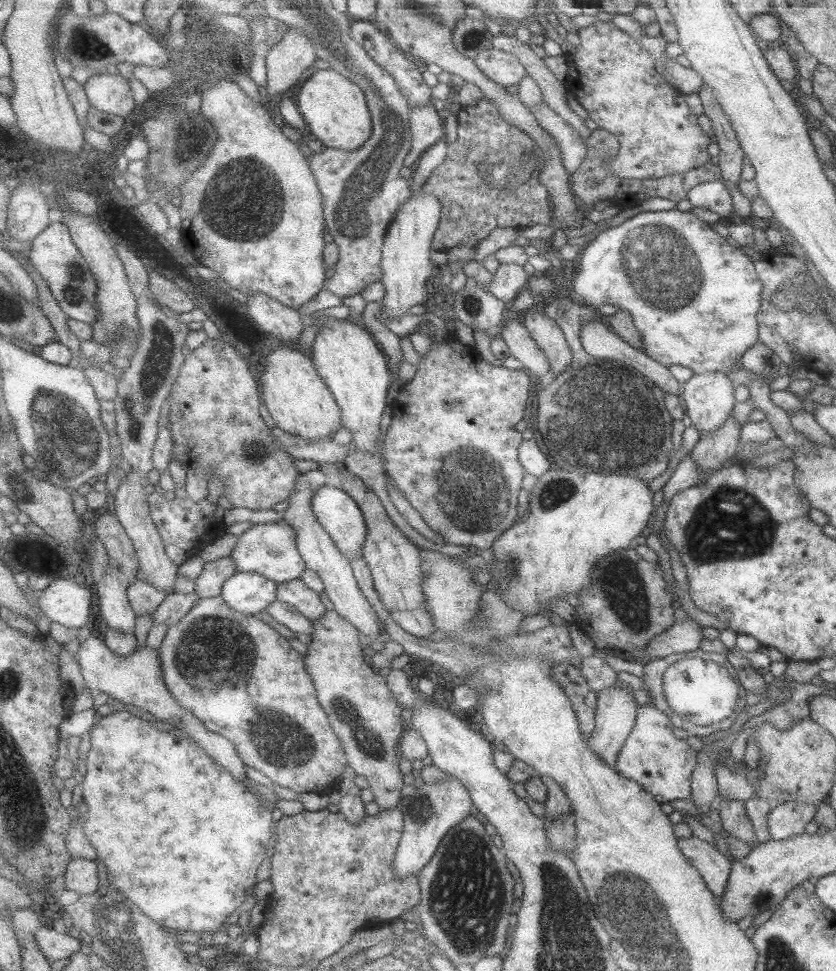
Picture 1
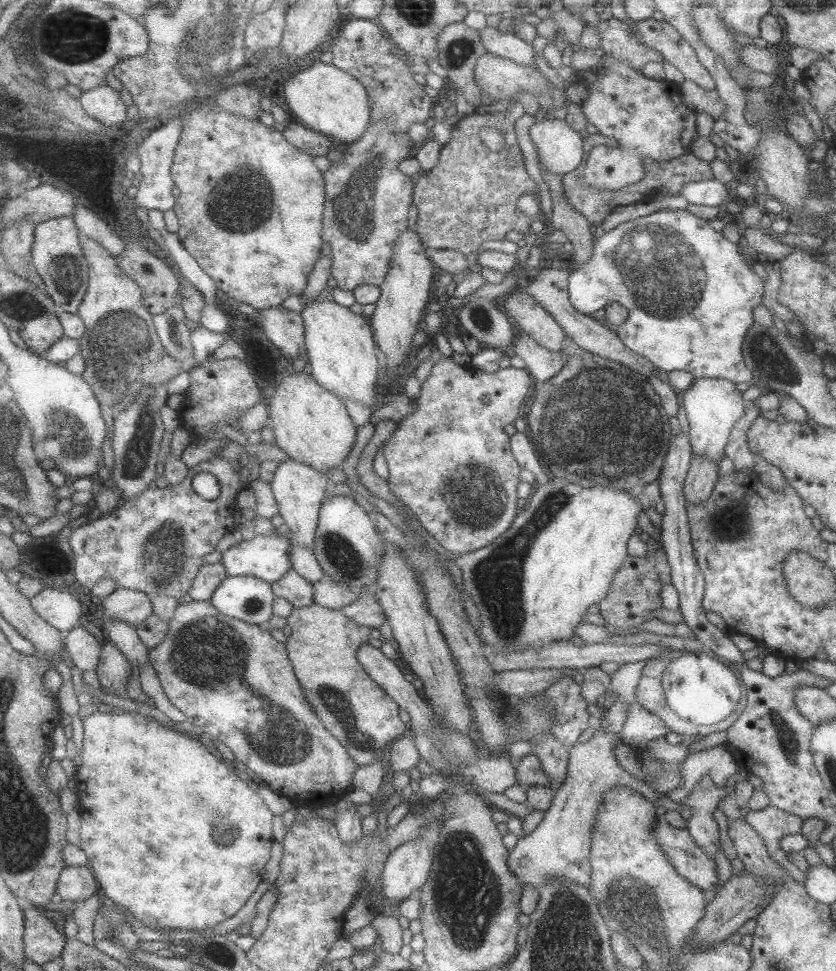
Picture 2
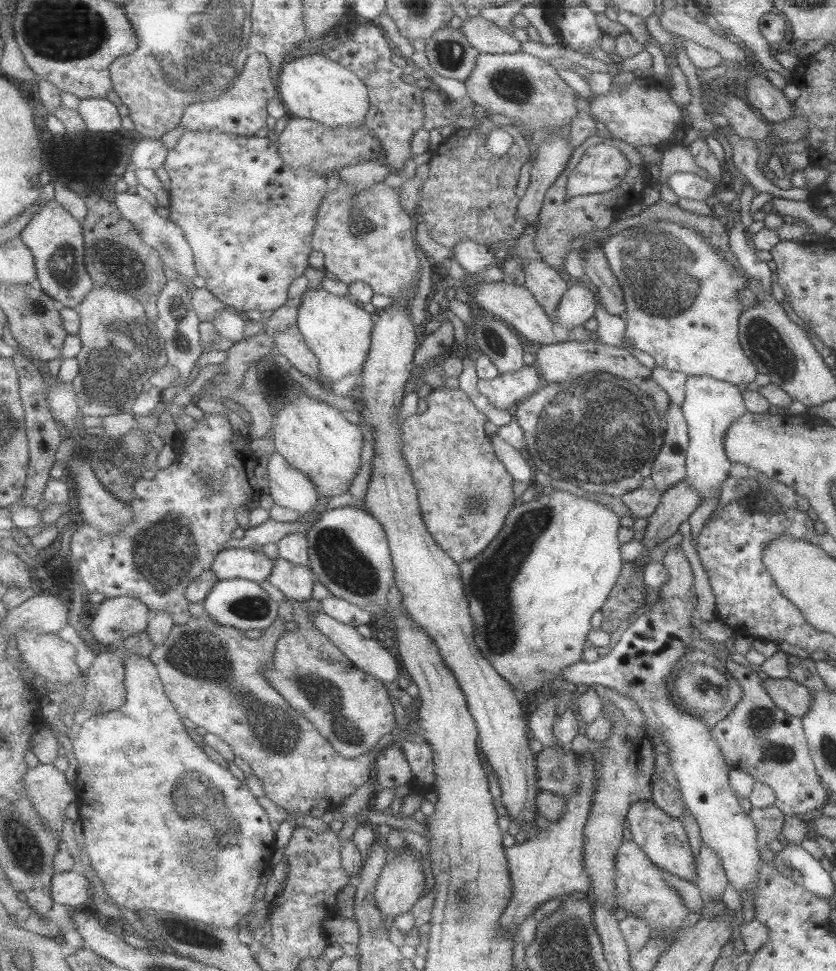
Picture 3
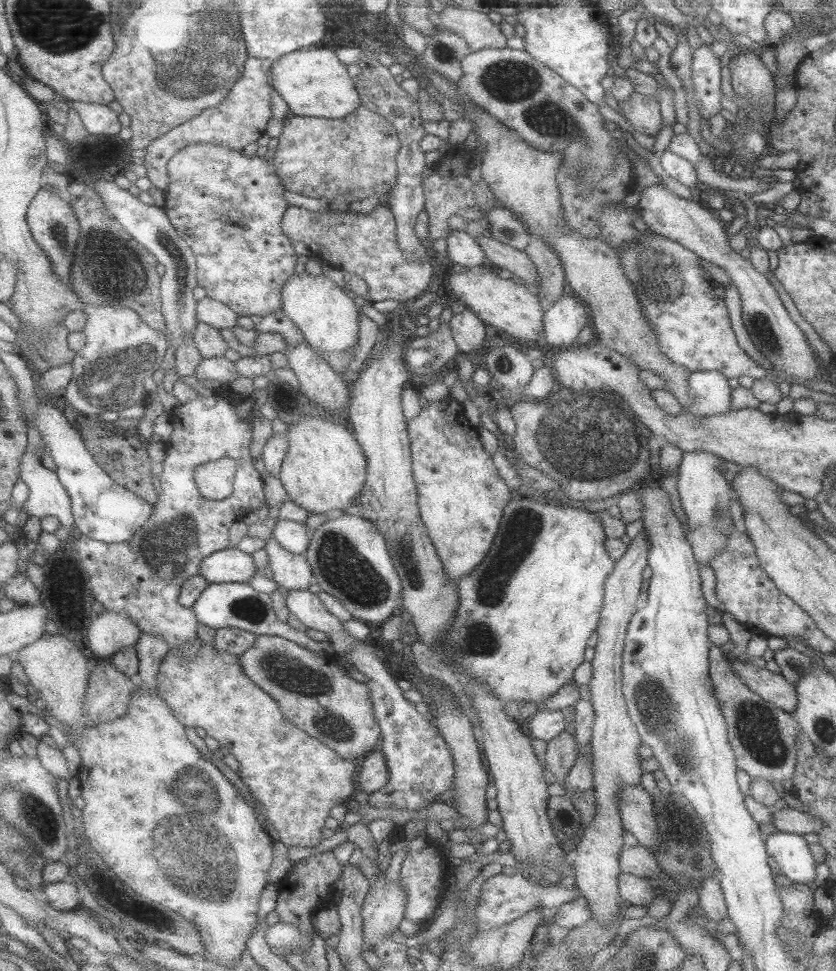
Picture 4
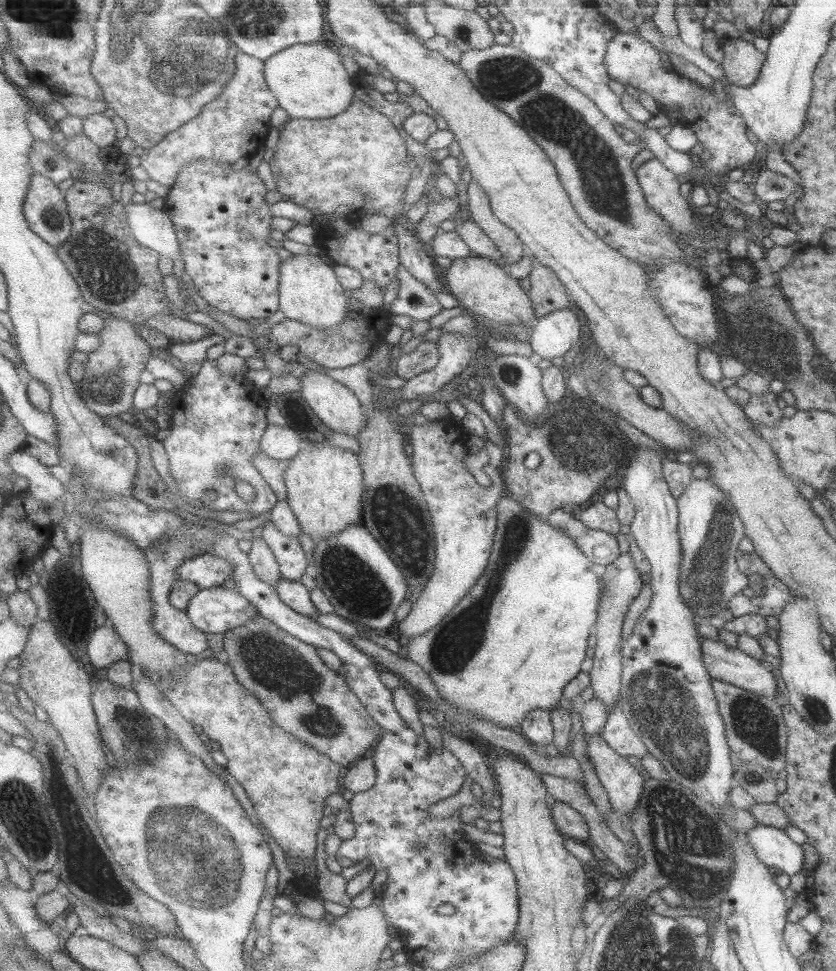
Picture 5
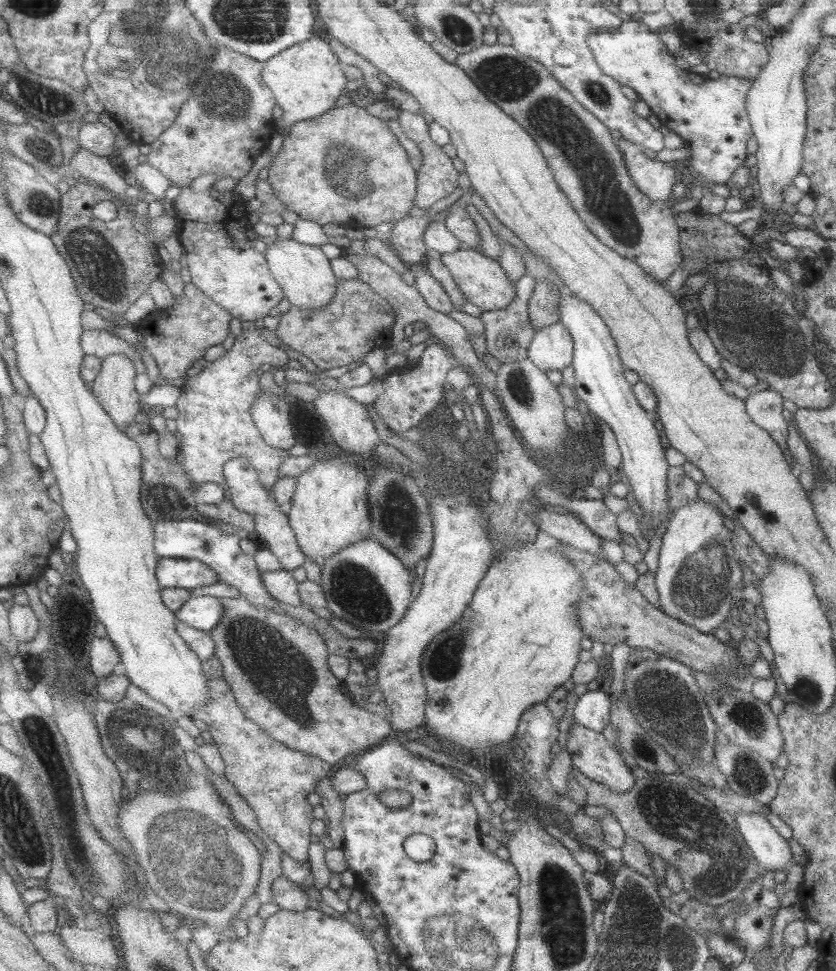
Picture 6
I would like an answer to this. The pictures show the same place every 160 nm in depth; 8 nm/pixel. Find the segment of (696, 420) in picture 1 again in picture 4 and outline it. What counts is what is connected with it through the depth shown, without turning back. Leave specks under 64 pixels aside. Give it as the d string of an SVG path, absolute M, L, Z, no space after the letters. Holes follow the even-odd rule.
M691 371L688 378L694 396L685 413L693 417L715 416L731 408L727 378L717 371ZM685 452L678 466L676 487L686 516L687 532L684 535L689 541L696 566L708 566L710 560L724 549L730 526L733 526L729 513L733 492L730 483L723 478L726 473L721 468L720 459L710 452Z

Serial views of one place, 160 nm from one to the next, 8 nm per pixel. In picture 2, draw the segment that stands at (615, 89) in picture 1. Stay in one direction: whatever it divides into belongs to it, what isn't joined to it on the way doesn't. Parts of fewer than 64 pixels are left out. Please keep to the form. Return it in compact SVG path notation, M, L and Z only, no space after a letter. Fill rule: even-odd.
M614 17L608 20L599 20L595 26L600 37L600 45L603 54L600 63L597 66L603 66L609 70L606 74L599 77L595 73L595 81L587 85L587 96L581 102L580 108L586 116L587 123L592 124L597 129L597 133L602 136L613 138L617 142L617 147L605 147L604 145L595 146L589 150L589 153L583 160L583 170L581 176L577 176L579 184L585 187L595 187L595 189L607 189L615 191L623 189L629 184L636 183L642 179L643 160L663 160L669 161L690 152L691 142L698 135L697 125L695 125L695 112L686 104L683 104L680 95L680 85L664 79L654 80L641 74L641 68L644 64L651 61L661 63L662 56L652 48L649 48L643 42L635 38L631 28L621 20ZM609 55L612 62L606 62L606 56Z

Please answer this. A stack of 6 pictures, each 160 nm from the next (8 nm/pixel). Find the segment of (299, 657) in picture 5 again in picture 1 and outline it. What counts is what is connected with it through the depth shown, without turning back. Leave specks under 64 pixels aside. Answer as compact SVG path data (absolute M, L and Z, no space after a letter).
M333 610L321 616L321 620L315 620L313 627L304 661L316 682L321 706L328 712L333 730L344 745L350 766L357 774L367 777L369 789L381 809L395 808L401 800L401 788L405 786L397 756L397 746L408 730L403 722L402 703L389 689L388 678L377 673L363 652L361 632L355 624Z

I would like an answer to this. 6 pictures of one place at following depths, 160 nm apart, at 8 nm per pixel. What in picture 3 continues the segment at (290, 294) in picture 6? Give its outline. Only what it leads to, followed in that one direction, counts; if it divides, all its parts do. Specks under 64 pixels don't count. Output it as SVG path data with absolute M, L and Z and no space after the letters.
M322 287L307 288L301 295L297 325L305 342L320 360L322 383L329 386L347 374L361 374L372 350L372 334L377 318L347 296L337 296Z

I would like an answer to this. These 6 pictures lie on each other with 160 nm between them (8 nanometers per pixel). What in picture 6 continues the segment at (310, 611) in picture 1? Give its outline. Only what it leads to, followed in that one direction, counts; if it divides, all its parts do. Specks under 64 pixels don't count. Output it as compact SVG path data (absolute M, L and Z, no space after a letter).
M245 457L231 459L228 463L225 463L224 473L235 506L241 512L252 514L255 517L255 538L273 551L286 571L292 572L295 568L303 566L307 555L299 544L296 532L290 523L289 515L281 508L273 491L260 481L260 474L257 468L252 465L252 462Z

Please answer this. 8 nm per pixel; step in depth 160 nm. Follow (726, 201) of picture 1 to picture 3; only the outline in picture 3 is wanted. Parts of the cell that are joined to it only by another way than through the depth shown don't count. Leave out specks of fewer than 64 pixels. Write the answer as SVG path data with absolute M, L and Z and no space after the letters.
M673 172L667 176L666 182L678 198L703 201L715 194L713 183L691 172Z

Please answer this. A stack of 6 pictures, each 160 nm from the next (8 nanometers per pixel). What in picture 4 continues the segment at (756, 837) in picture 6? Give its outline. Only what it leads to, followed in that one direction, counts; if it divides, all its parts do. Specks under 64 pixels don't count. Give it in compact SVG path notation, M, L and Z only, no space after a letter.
M776 831L764 837L767 856L775 860L785 878L798 884L814 881L816 864L801 835Z

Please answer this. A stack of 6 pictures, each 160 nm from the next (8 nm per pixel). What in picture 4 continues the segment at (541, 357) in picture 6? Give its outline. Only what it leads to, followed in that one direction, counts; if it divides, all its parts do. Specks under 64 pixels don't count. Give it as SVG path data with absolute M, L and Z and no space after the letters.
M563 295L545 309L544 336L547 344L555 349L575 344L579 330L587 324L587 311L575 297Z

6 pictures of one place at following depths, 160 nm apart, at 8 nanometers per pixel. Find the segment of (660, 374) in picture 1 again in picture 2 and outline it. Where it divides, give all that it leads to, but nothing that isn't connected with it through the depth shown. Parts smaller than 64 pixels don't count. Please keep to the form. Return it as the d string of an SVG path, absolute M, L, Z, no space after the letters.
M564 266L560 270L557 270L557 268L539 269L536 279L530 282L525 290L556 317L557 322L565 329L567 338L570 338L577 346L606 359L620 362L622 365L636 370L642 375L655 375L655 366L652 366L644 356L635 354L635 352L623 346L623 343L619 340L617 331L611 331L609 327L605 327L604 323L593 320L590 315L579 314L571 306L569 302L569 274L570 266Z

